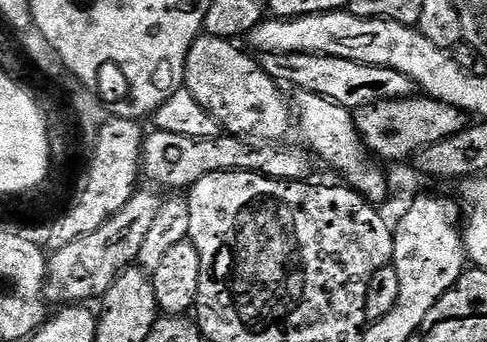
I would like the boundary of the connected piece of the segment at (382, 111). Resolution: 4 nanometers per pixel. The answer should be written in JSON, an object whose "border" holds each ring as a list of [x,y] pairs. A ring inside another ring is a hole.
{"border":[[[414,95],[364,105],[353,113],[353,122],[366,149],[374,158],[385,162],[401,161],[404,157],[412,158],[429,145],[451,139],[451,135],[459,135],[459,131],[467,128],[467,115],[459,107],[451,107],[433,97]]]}

